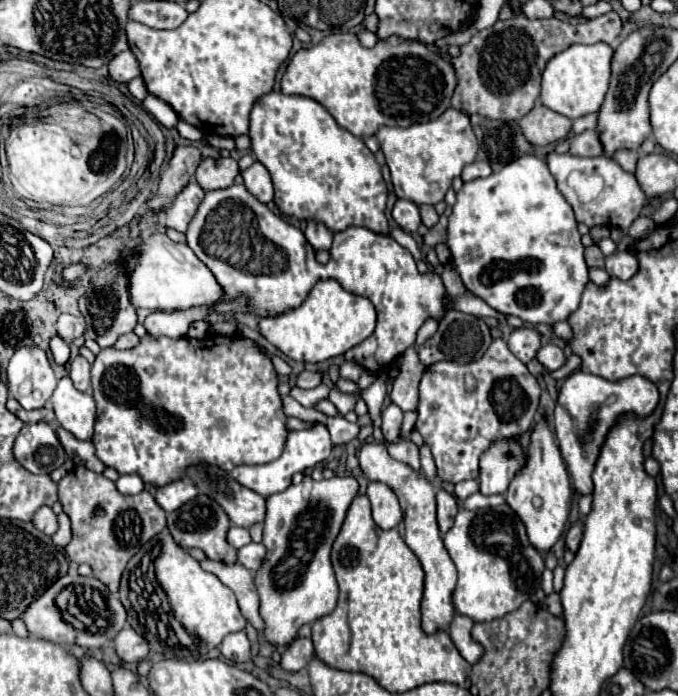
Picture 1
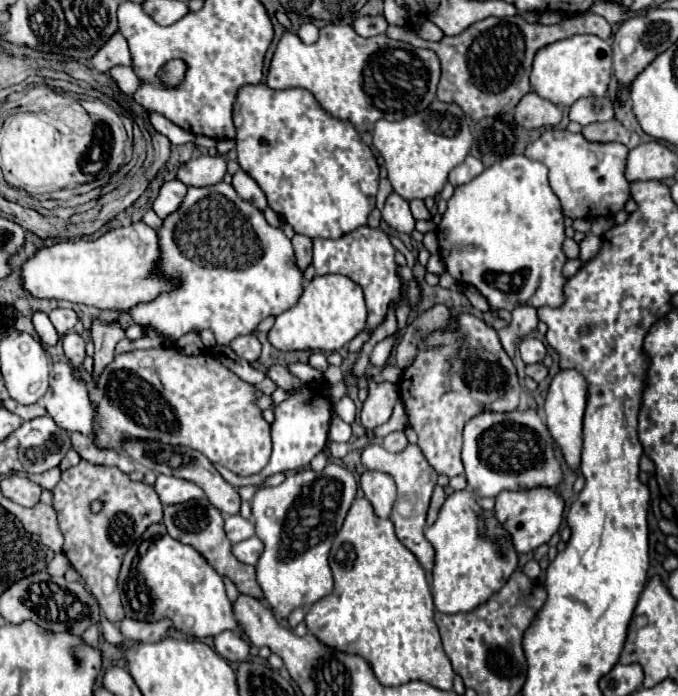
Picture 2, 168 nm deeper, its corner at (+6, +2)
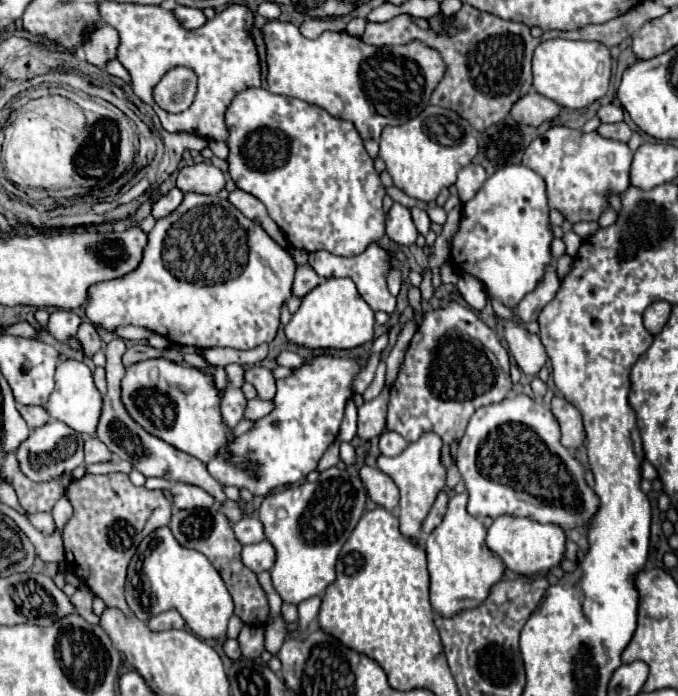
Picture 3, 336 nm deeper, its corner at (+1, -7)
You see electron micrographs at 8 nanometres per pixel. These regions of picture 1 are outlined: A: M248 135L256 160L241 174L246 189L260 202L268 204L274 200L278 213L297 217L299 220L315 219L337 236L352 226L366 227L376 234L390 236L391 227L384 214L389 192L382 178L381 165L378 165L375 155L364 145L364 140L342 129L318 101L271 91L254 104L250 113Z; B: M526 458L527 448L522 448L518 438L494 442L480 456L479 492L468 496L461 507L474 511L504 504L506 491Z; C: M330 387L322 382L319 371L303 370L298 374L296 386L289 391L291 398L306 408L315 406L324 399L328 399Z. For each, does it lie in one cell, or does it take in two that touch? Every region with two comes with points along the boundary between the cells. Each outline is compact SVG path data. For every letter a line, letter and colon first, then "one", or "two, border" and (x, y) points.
A: two, border (256, 160), (269, 173), (273, 199)
B: two, border (478, 492), (483, 494), (504, 494)
C: two, border (322, 383), (307, 389), (296, 386)

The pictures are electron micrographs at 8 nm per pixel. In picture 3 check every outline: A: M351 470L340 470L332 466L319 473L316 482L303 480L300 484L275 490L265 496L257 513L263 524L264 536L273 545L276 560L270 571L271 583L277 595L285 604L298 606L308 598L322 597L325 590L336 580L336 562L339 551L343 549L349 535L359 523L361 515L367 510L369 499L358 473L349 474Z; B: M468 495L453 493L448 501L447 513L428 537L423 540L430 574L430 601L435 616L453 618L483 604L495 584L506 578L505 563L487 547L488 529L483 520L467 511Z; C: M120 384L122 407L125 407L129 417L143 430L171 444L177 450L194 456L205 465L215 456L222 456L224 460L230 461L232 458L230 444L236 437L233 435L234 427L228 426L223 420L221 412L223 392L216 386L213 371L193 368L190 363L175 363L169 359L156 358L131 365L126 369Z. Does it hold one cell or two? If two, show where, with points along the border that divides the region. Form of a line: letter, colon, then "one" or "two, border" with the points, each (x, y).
A: one
B: one
C: one

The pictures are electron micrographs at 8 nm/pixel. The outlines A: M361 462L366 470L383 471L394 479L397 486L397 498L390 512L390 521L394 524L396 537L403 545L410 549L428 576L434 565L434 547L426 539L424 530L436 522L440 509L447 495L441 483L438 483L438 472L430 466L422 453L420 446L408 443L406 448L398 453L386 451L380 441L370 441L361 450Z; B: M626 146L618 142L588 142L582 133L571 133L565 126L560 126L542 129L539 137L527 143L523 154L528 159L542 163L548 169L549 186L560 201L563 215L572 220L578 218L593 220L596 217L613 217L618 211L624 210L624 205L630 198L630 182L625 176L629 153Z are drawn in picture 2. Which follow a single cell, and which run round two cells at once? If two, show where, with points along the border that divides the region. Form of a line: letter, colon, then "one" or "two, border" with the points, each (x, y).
A: two, border (437, 482), (433, 487), (426, 511), (425, 522), (427, 525)
B: one

